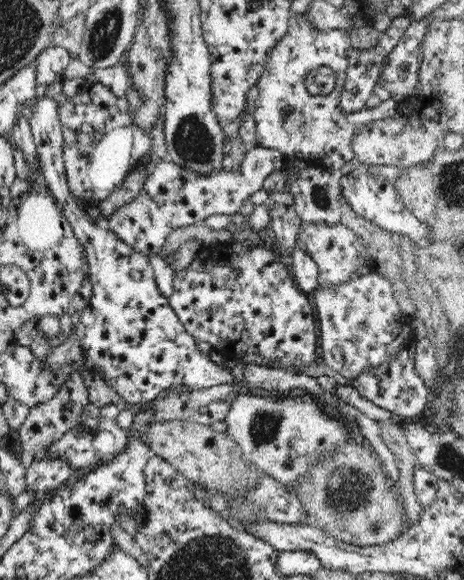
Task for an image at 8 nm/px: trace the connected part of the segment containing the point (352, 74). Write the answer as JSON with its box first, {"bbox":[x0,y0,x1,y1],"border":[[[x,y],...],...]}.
{"bbox":[339,16,412,116],"border":[[[393,16],[392,25],[386,33],[382,34],[378,45],[374,49],[354,50],[351,49],[348,54],[348,71],[347,80],[345,81],[339,106],[342,111],[349,113],[351,116],[363,115],[366,113],[366,101],[374,94],[374,87],[378,85],[381,77],[383,62],[387,55],[396,47],[398,41],[404,36],[412,21],[408,16]]]}

